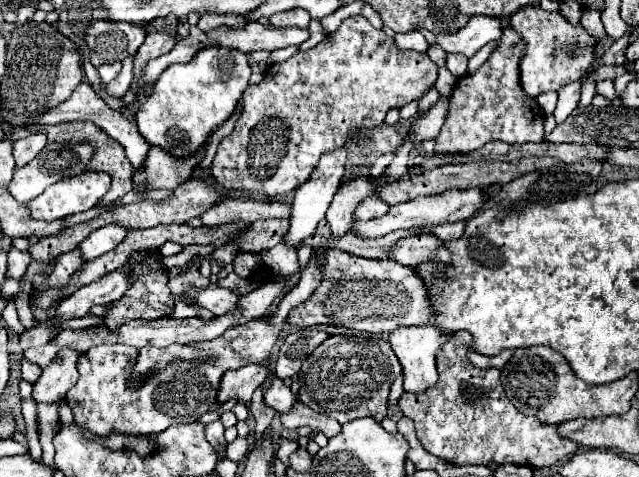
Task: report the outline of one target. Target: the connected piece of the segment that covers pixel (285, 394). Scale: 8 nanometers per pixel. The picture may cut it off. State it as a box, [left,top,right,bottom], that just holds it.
[264,376,296,412]

